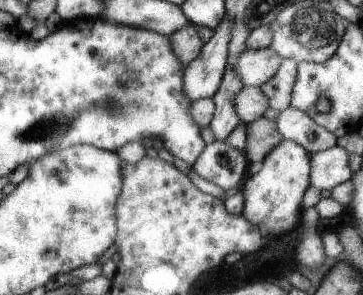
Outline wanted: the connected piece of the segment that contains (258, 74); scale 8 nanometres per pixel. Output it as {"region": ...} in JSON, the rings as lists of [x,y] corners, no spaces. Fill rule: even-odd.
{"region":[[[269,47],[245,49],[237,55],[230,69],[239,77],[244,86],[258,87],[276,73],[282,60]]]}

